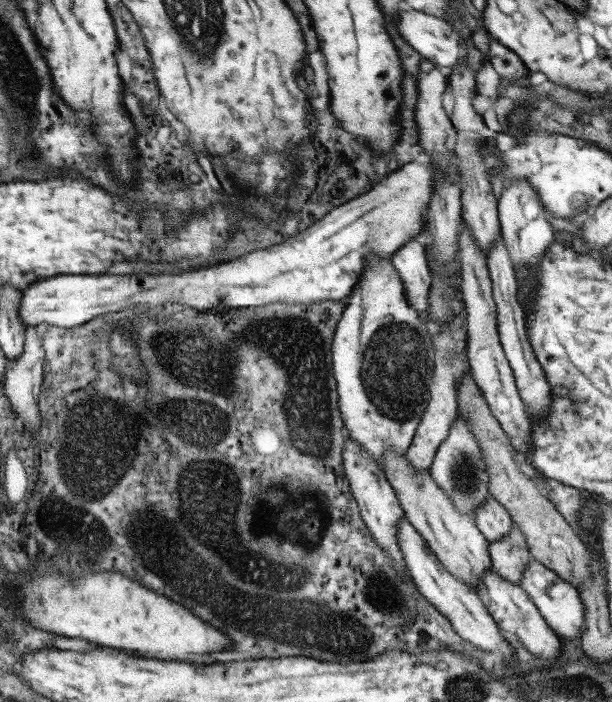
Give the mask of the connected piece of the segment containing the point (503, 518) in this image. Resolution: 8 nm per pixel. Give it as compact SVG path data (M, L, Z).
M491 495L488 496L488 501L476 510L474 523L489 542L508 535L512 527L512 519L508 511Z

